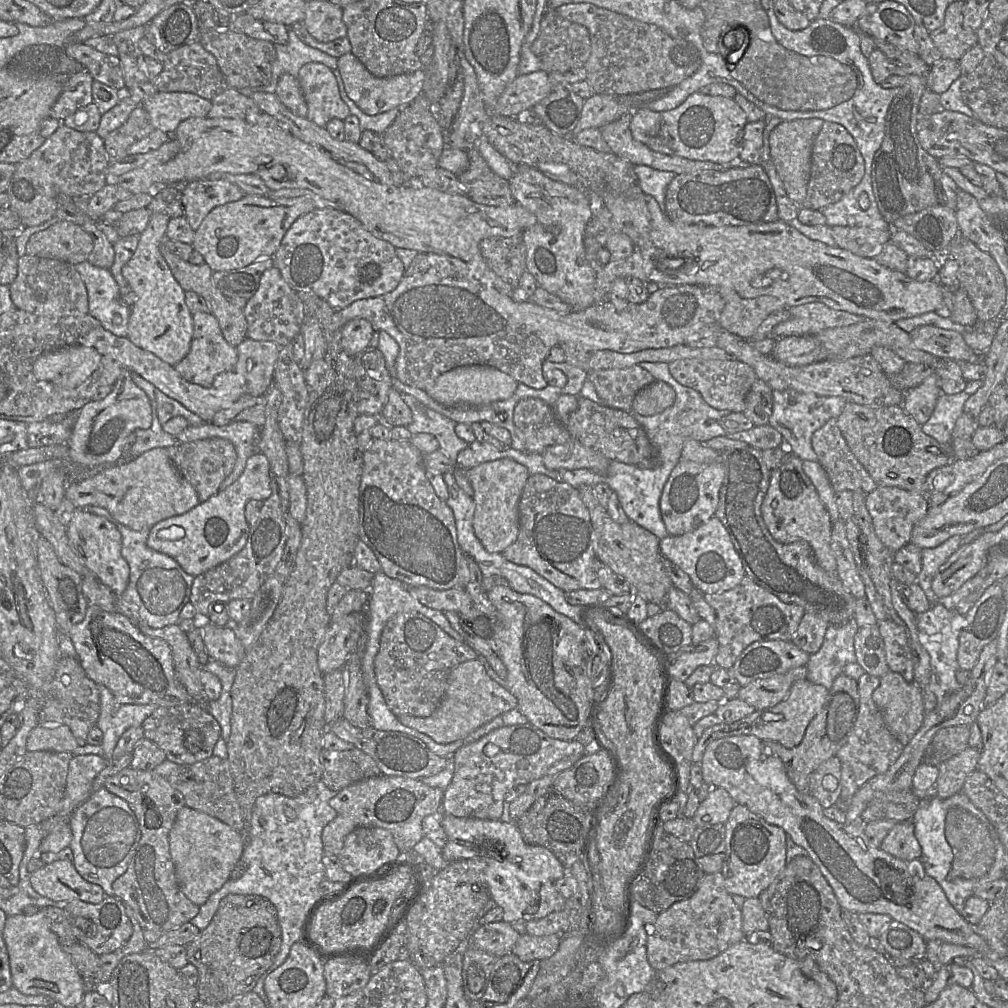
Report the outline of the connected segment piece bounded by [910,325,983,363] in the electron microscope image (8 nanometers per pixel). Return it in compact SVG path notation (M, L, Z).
M934 325L920 326L910 333L913 344L920 350L939 358L948 358L958 363L982 361L965 342L963 334L945 330Z

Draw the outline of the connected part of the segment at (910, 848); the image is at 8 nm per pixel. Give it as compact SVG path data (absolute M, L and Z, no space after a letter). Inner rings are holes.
M911 820L897 822L884 838L880 848L902 860L914 860L922 855L922 848Z

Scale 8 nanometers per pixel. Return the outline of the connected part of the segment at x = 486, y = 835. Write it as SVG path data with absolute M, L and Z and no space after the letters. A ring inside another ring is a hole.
M444 814L441 825L447 836L447 842L442 847L442 855L446 862L468 858L484 858L486 862L485 881L491 898L504 911L502 921L512 923L525 920L527 922L564 909L566 899L557 891L555 883L566 874L566 868L549 849L540 845L527 844L515 823L502 822L500 819L455 817Z

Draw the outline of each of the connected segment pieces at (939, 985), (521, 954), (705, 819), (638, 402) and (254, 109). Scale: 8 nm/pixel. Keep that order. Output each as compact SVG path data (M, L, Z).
M954 962L941 966L925 987L924 1001L926 1004L934 1002L939 994L948 986L957 984L965 988L972 987L973 971Z
M525 933L520 935L511 952L523 962L545 960L558 950L561 936L561 934L533 936Z
M716 787L700 803L692 819L697 827L725 824L735 805L735 801L725 789Z
M654 380L636 394L632 410L641 416L656 415L671 407L675 399L676 393L670 385Z
M227 87L212 100L212 106L208 113L210 118L237 118L246 119L248 115L256 115L261 112L251 97L239 92L239 90Z

